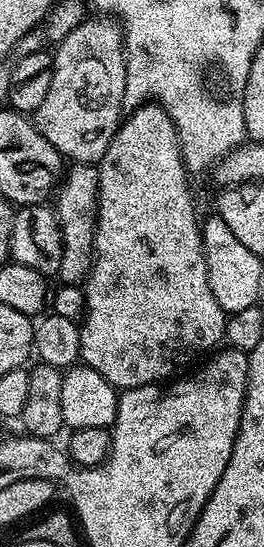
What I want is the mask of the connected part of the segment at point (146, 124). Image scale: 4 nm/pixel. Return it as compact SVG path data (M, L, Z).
M155 101L141 103L133 111L136 112L116 128L98 164L100 199L96 203L96 250L90 273L82 284L85 312L79 324L83 366L102 373L117 389L163 384L195 355L211 352L225 342L226 312L214 301L210 289L202 223L199 218L196 220L196 207L188 188L190 172L180 152L176 126Z

